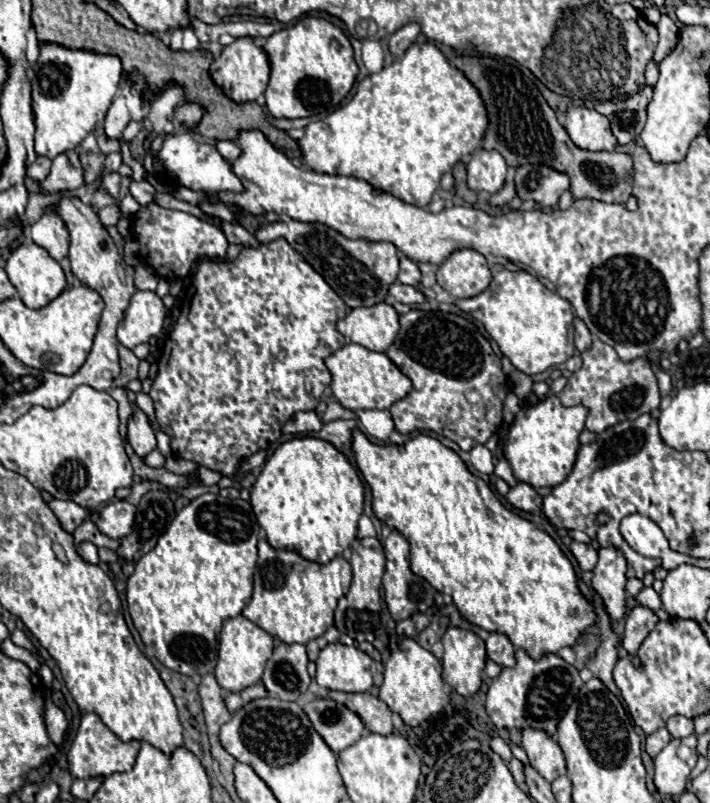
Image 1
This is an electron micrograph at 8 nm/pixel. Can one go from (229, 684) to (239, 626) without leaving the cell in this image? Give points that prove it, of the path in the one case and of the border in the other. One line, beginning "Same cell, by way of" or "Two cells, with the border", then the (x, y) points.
Same cell, by way of (236, 683), (242, 643)

